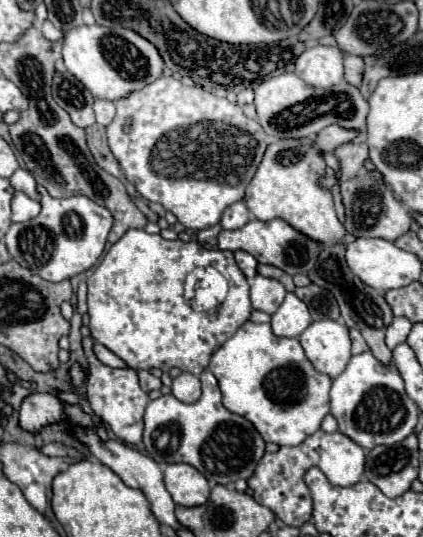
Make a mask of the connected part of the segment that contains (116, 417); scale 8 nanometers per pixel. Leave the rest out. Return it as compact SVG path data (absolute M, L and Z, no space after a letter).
M91 336L83 338L83 350L89 362L89 376L87 376L87 398L91 402L93 412L115 432L115 436L119 440L123 440L125 444L139 444L141 442L141 434L143 434L143 412L145 406L149 402L149 396L143 394L141 386L139 386L139 378L137 372L133 368L109 368L103 362L99 362L99 358L93 352L95 340Z

